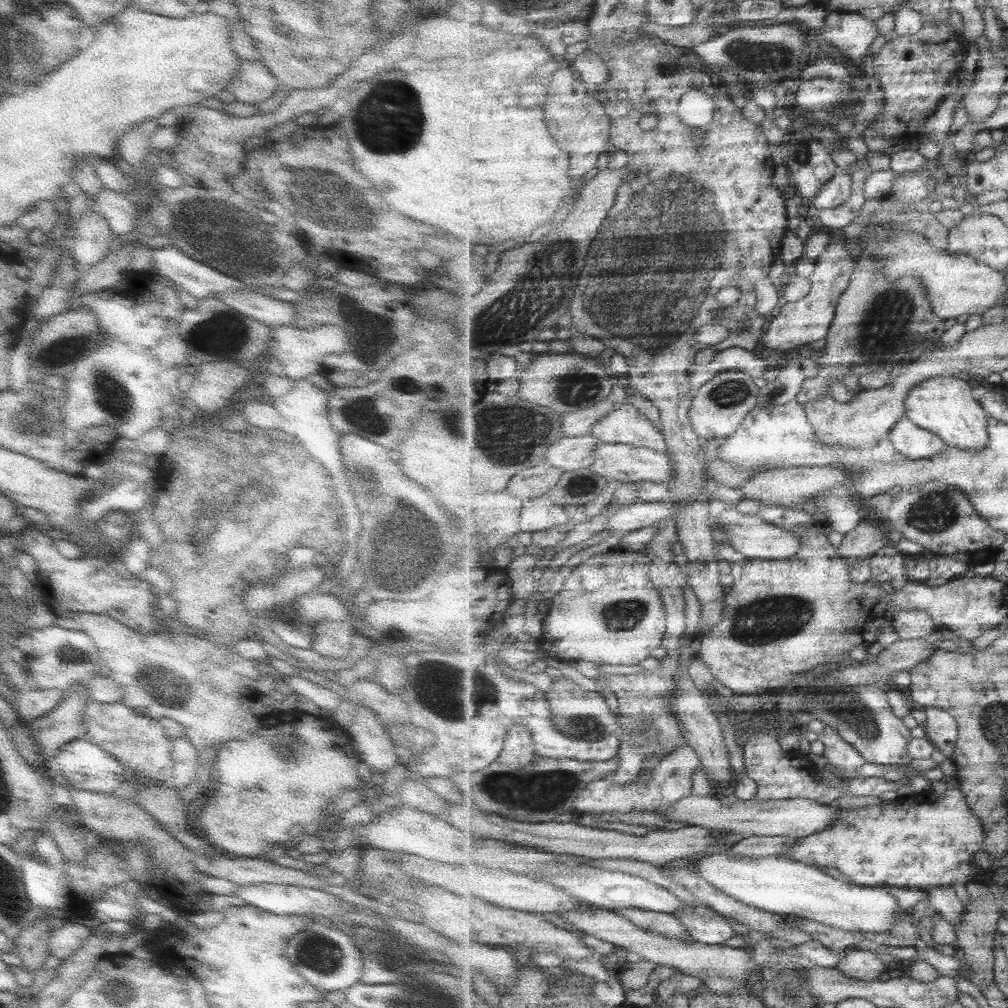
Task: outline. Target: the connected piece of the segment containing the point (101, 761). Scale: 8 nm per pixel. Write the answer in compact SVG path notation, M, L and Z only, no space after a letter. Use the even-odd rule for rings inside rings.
M79 738L65 743L58 750L54 758L54 768L61 773L63 779L72 788L91 792L110 793L117 788L121 780L125 780L126 772L123 765L117 762L113 756L105 752L100 746Z

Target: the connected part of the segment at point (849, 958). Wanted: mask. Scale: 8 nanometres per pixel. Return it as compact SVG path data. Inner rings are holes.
M854 950L848 952L836 968L851 978L871 982L886 972L889 966L877 952Z

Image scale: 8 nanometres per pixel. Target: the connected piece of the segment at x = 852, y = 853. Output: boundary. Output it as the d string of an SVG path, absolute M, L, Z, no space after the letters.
M959 788L946 790L935 802L916 801L911 794L870 807L841 809L829 828L797 839L790 849L779 856L790 856L795 862L820 867L833 874L845 874L841 877L851 878L853 884L859 886L897 886L929 894L932 888L938 886L975 881L969 876L979 870L979 866L975 864L975 854L984 848L986 837L982 820L971 810L965 793Z

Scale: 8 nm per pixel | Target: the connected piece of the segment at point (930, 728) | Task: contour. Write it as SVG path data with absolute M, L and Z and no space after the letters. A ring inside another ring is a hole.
M930 707L924 711L926 720L922 725L925 730L925 736L946 758L951 759L959 736L957 719L942 709Z

